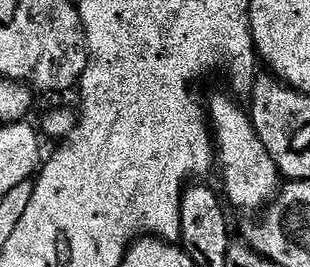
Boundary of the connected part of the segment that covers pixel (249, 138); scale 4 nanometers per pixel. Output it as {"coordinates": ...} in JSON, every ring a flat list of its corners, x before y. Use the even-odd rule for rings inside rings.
{"coordinates":[[220,93,213,101,211,98,206,105,210,128,214,134,218,173,220,169,221,175,224,176,222,193,229,206,237,205,240,209,260,211,276,196,281,188,282,178,276,169,274,159,270,157,270,151,266,151,266,147,262,147,262,139,258,139,258,135,254,131,249,110,245,106,243,109,235,101,237,98,232,97]]}

